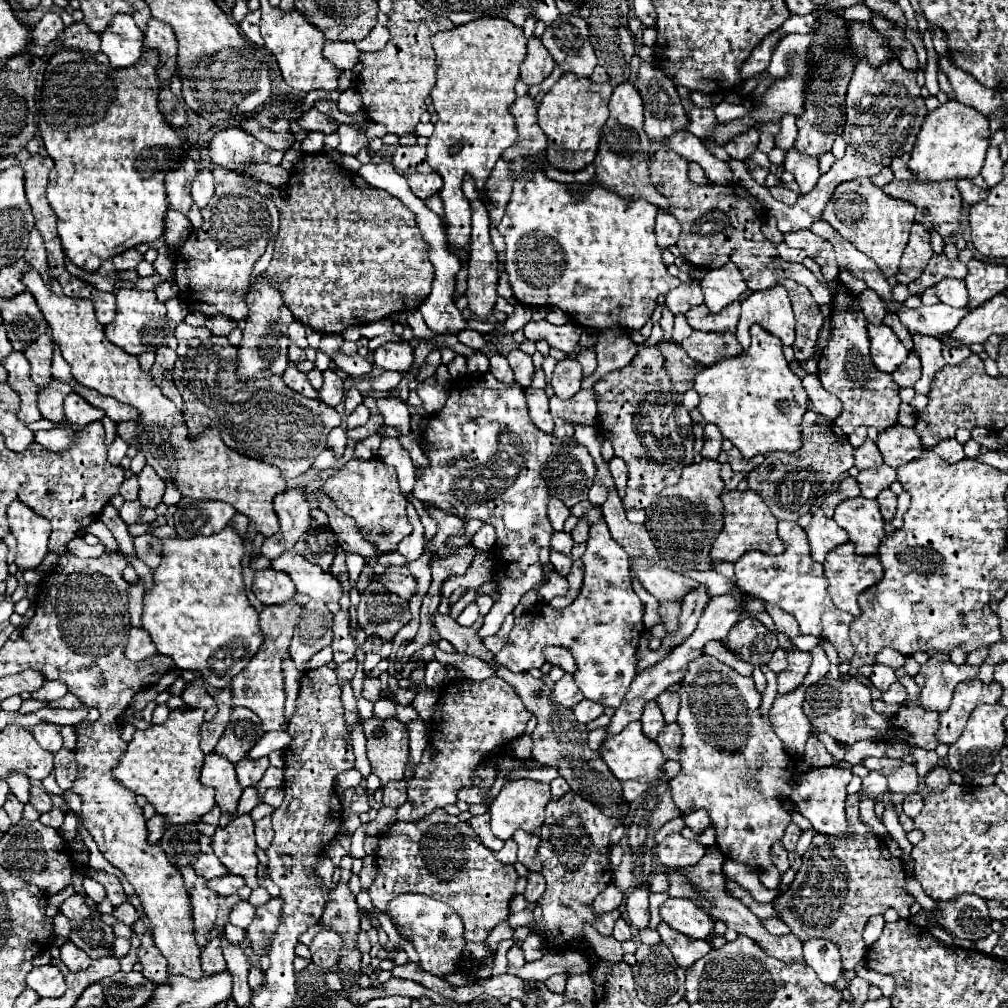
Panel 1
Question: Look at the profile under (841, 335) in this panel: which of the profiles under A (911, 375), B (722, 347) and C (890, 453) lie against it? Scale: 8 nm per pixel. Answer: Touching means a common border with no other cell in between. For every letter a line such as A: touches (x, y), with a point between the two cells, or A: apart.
A: touches (895, 382)
B: apart
C: touches (889, 427)

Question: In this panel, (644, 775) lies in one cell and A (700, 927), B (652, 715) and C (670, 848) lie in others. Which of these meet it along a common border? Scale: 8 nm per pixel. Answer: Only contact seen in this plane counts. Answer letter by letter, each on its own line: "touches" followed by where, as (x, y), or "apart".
A: apart
B: touches (644, 733)
C: apart

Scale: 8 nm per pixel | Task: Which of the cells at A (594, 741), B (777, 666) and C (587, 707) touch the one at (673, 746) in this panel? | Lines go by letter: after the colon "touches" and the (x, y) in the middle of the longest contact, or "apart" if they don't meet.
A: apart
B: apart
C: apart

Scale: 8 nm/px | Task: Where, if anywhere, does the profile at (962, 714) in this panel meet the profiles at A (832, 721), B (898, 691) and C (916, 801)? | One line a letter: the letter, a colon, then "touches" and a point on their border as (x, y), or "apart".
A: touches (937, 728)
B: apart
C: apart

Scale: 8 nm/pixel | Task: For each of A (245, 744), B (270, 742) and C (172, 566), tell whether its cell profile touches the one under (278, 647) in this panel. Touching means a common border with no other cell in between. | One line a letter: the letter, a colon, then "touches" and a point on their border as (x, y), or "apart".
A: touches (253, 713)
B: touches (273, 730)
C: touches (257, 650)

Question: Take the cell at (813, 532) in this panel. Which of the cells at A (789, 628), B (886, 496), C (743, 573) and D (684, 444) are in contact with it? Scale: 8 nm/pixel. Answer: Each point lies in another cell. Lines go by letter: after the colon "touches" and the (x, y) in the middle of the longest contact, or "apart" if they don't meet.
A: apart
B: apart
C: touches (810, 549)
D: apart

